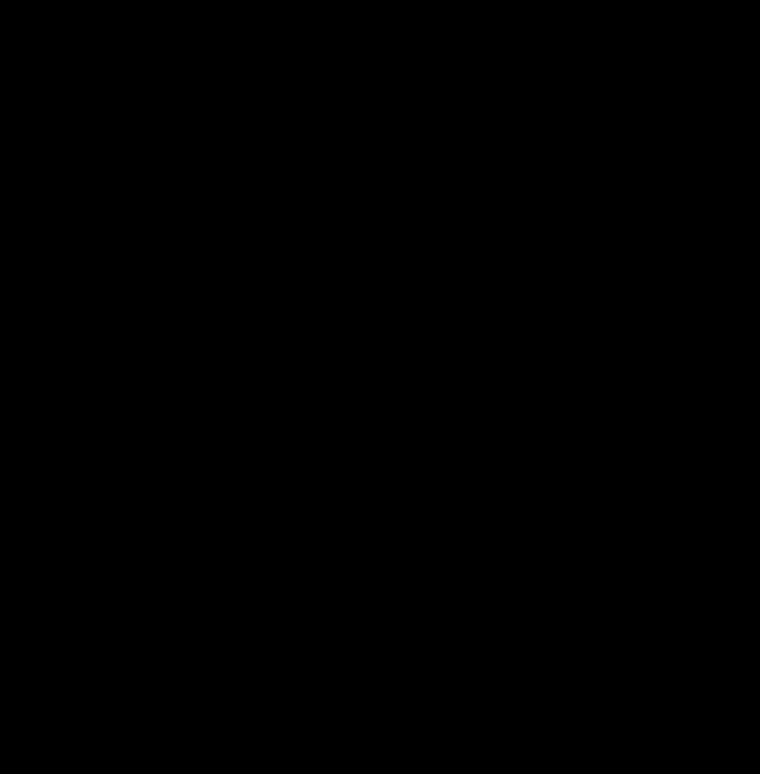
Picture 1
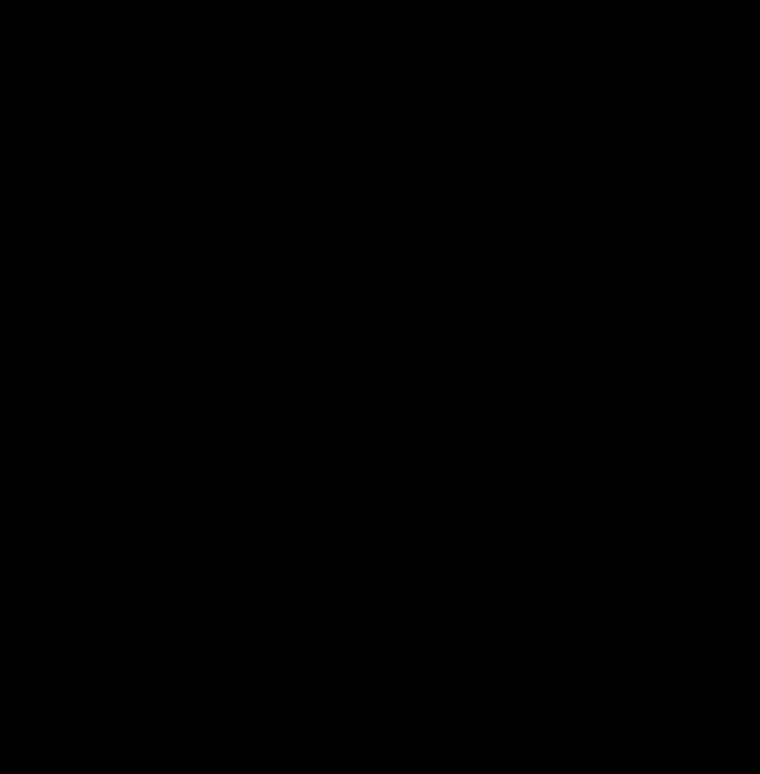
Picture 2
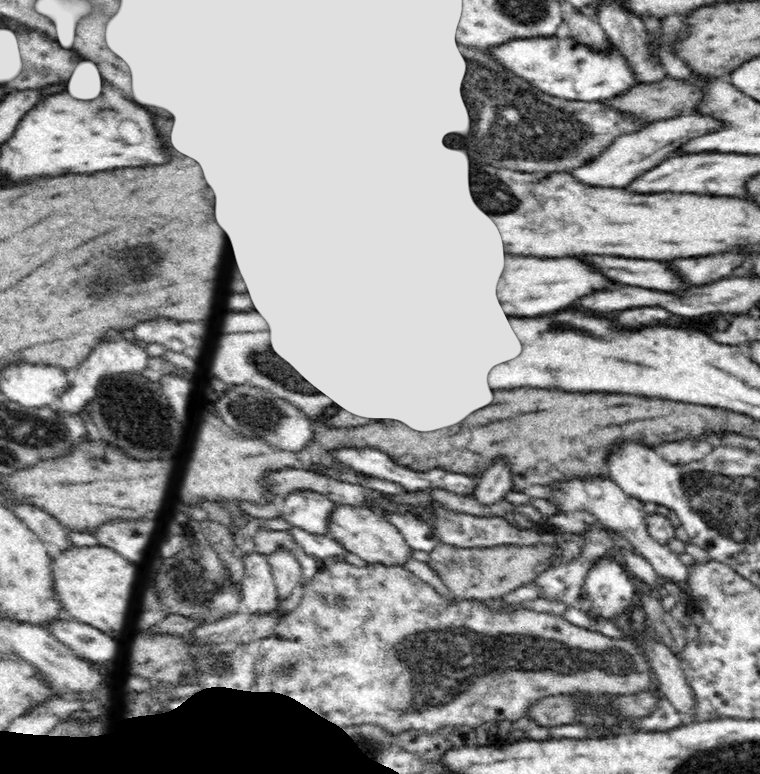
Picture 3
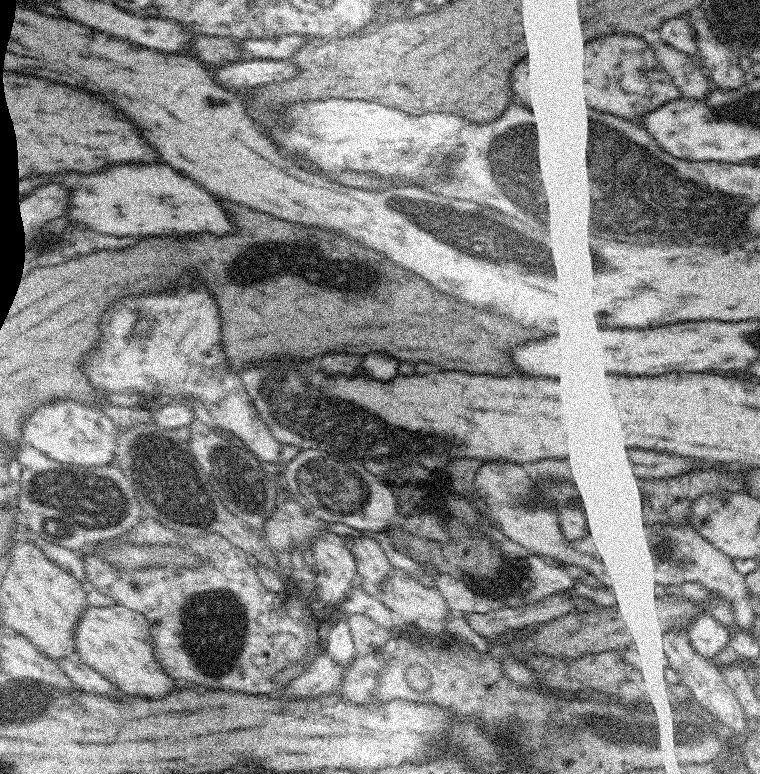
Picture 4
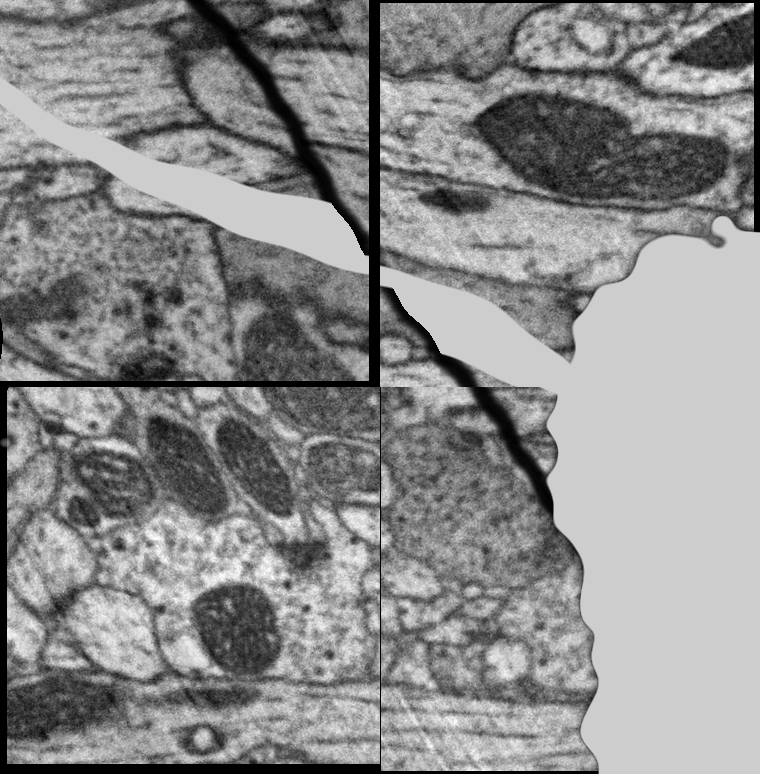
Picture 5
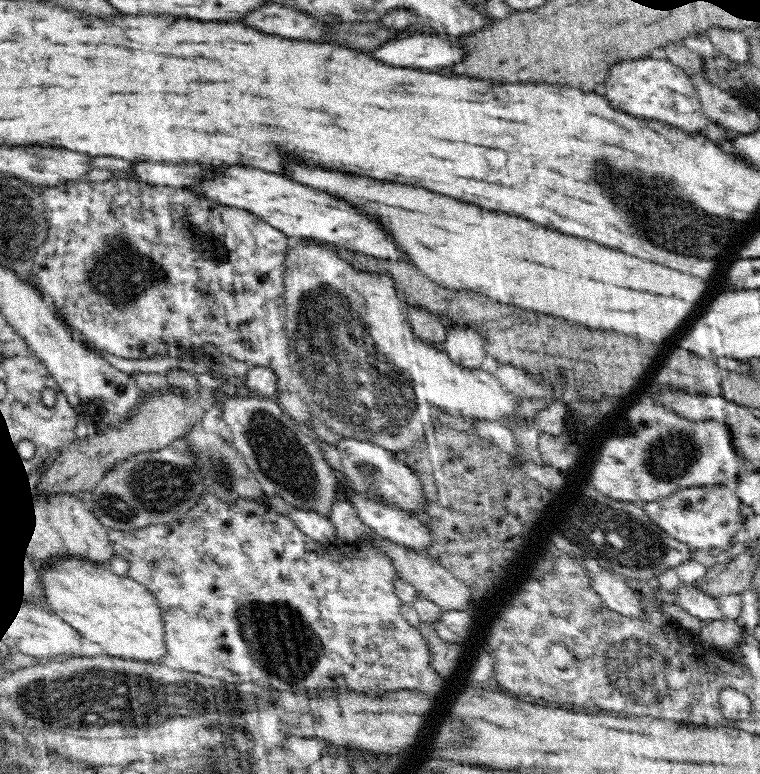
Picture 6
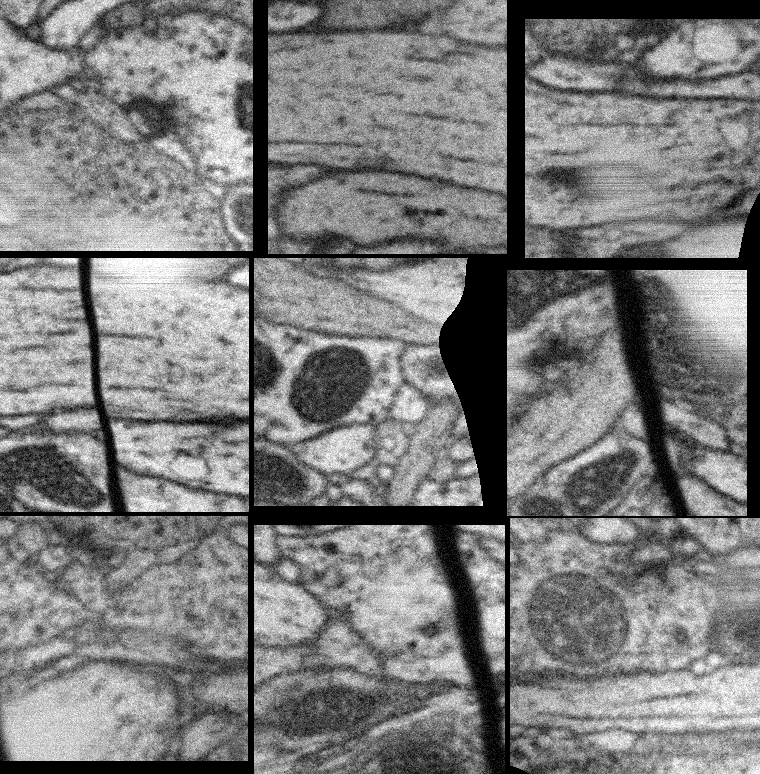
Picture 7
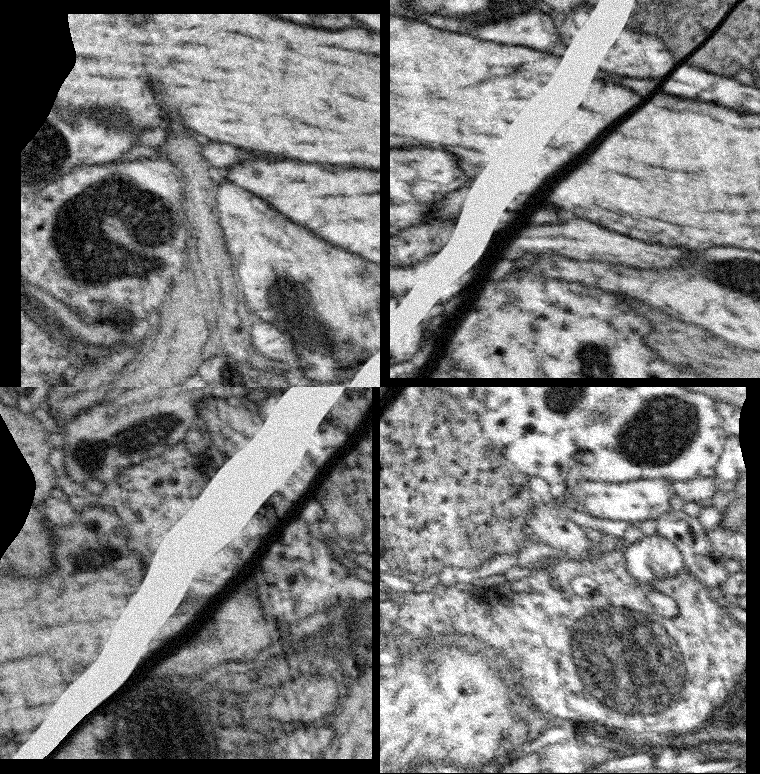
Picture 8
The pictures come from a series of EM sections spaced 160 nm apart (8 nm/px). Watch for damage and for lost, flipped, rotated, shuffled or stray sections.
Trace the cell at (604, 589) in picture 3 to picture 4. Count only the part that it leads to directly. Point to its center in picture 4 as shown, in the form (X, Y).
(707, 636)

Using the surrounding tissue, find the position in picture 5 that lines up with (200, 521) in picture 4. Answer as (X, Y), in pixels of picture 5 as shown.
(215, 506)

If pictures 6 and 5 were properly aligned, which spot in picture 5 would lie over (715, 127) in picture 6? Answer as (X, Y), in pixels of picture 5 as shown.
(634, 54)

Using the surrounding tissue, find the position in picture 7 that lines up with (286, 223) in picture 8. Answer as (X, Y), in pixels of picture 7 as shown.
(160, 480)

